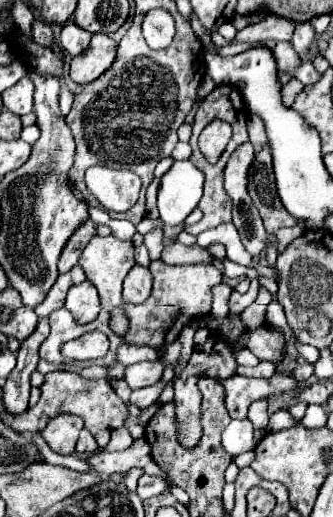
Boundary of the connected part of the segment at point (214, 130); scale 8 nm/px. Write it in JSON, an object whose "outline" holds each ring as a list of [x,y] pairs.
{"outline":[[[212,121],[198,137],[198,147],[208,163],[216,163],[232,137],[232,127],[226,121]]]}

